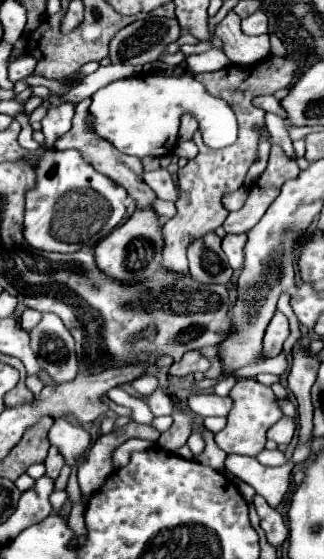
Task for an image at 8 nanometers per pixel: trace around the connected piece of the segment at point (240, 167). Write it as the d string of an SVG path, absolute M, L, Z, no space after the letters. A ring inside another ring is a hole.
M286 43L286 55L274 55L268 53L266 59L252 67L238 67L228 65L214 73L200 73L194 75L194 79L200 79L200 83L206 87L206 91L214 97L224 99L238 117L238 141L224 149L210 149L204 145L200 133L194 133L192 141L198 145L198 155L186 163L186 167L178 169L178 191L180 199L176 201L176 217L166 221L164 225L164 261L162 265L170 271L188 271L188 259L186 259L186 247L192 239L202 237L204 233L218 229L224 219L228 217L226 207L222 205L224 195L236 191L242 187L244 175L248 167L258 157L258 143L262 137L270 139L270 133L266 131L266 111L256 107L252 101L260 95L274 95L278 89L290 89L296 77L296 71L300 67L300 61L306 59L304 47L298 43Z

